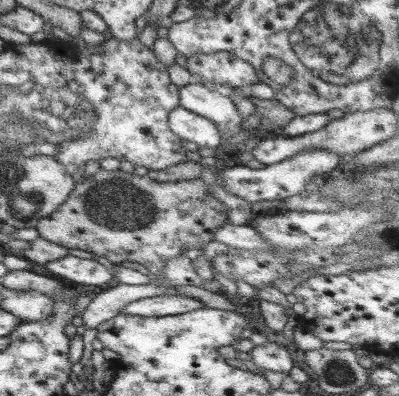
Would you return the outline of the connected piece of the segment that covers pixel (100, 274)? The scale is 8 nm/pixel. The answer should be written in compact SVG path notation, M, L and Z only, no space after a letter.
M66 255L43 264L49 276L60 276L71 283L94 286L102 289L113 283L110 272L104 265L92 259Z

